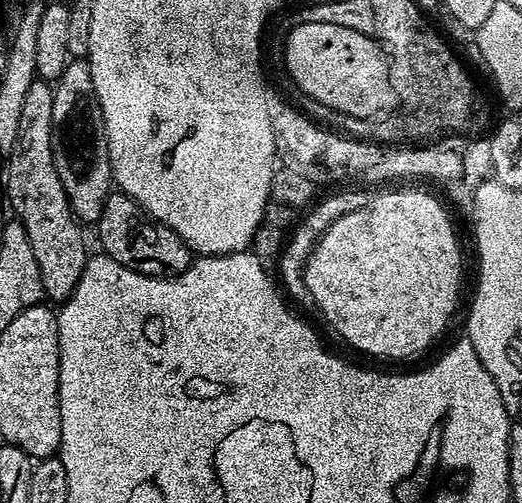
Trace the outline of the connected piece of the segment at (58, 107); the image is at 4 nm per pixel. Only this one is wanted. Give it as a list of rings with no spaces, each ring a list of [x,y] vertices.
[[[70,59],[61,77],[52,85],[52,89],[53,133],[51,134],[51,146],[55,158],[55,170],[59,170],[59,182],[63,182],[63,190],[67,194],[69,205],[73,208],[74,216],[81,222],[86,222],[85,220],[95,222],[99,218],[101,207],[105,205],[105,199],[109,197],[110,191],[114,187],[114,182],[105,127],[99,110],[99,98],[95,94],[95,82],[91,82],[88,59]]]

